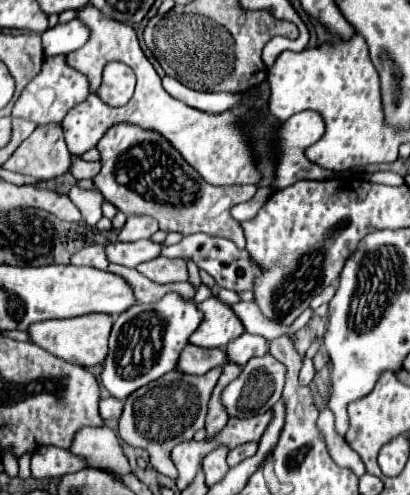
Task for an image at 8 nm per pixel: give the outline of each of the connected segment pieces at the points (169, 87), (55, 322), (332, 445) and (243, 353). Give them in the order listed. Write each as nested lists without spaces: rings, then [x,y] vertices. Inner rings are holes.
[[[162,77],[162,85],[164,89],[180,99],[182,103],[194,107],[194,109],[200,109],[200,111],[208,111],[208,113],[222,113],[224,109],[230,109],[234,107],[236,103],[240,103],[240,97],[246,95],[246,93],[208,93],[208,91],[194,91],[194,89],[188,89],[184,87],[182,83],[178,83],[174,77]]]
[[[80,315],[72,319],[50,319],[32,323],[32,327],[28,327],[28,335],[30,341],[42,347],[44,351],[68,363],[76,363],[80,367],[90,369],[96,365],[104,365],[104,359],[108,355],[108,335],[112,331],[112,323],[112,315]]]
[[[326,407],[326,429],[322,423],[318,423],[320,431],[326,435],[326,445],[328,445],[328,451],[332,455],[332,459],[340,465],[340,467],[346,467],[350,469],[352,473],[356,473],[358,477],[362,477],[366,473],[366,467],[362,463],[360,457],[354,455],[352,447],[348,447],[348,443],[336,433],[334,429],[334,415],[330,411],[330,407]]]
[[[244,333],[226,347],[228,361],[236,361],[238,365],[246,365],[252,357],[262,357],[268,353],[268,341],[262,335]]]

